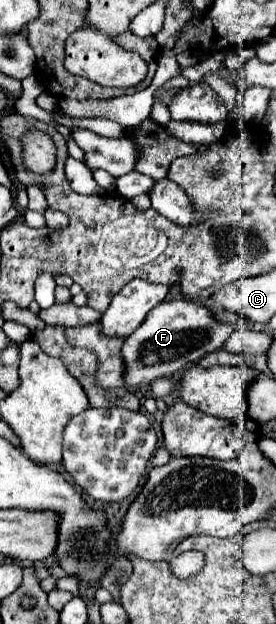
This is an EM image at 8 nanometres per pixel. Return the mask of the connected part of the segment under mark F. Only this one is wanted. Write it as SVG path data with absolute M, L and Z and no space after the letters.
M173 299L161 303L161 307L155 307L147 315L145 323L125 339L123 359L127 365L125 373L127 387L145 389L159 377L175 375L175 371L193 365L195 359L199 361L207 353L221 349L235 329L237 329L235 323L217 321L205 305L193 299Z

